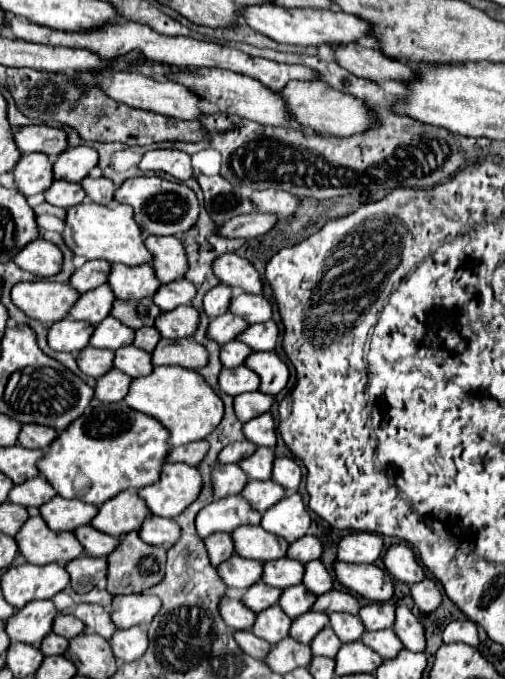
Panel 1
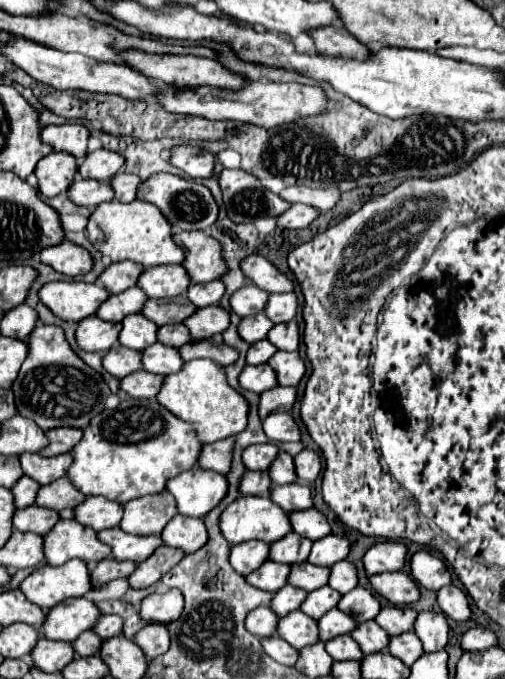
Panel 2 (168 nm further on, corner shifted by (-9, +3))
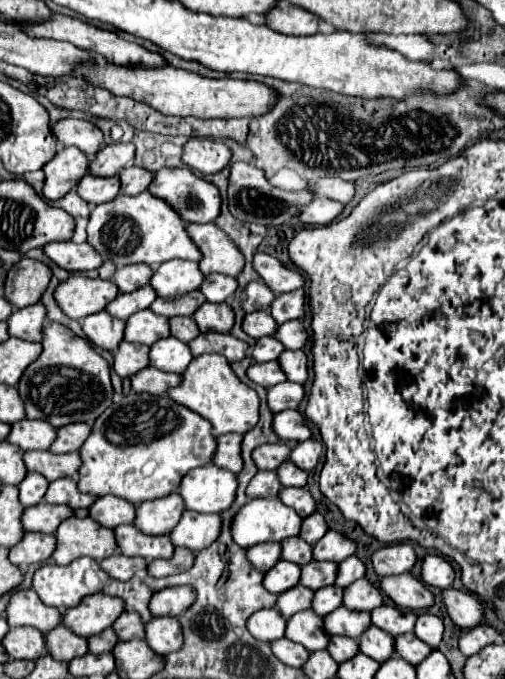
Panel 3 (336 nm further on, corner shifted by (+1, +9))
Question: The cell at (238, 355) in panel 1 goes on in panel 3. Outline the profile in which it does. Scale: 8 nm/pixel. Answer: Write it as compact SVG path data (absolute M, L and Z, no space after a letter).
M262 337L262 339L258 339L256 345L254 345L252 359L254 359L256 363L276 361L282 351L284 351L284 345L282 345L276 337Z

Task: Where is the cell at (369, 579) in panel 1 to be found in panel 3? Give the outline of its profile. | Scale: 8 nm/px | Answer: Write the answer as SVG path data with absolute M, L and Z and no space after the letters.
M412 573L384 577L380 581L380 589L404 609L430 609L434 605L434 593Z

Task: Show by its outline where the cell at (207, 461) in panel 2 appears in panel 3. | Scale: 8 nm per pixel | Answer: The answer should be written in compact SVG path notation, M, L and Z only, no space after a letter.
M226 433L218 437L218 453L214 453L214 463L238 475L244 467L240 445L242 445L242 435L238 433Z

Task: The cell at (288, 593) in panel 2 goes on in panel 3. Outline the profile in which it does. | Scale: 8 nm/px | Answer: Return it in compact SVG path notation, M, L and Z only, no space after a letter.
M296 585L294 589L282 593L282 597L278 597L278 609L282 613L284 619L292 617L298 611L306 611L312 609L312 599L314 599L314 591L304 587L304 585Z

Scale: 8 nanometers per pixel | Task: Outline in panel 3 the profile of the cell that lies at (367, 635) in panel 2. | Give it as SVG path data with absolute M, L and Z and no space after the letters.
M370 627L358 641L360 645L360 651L374 657L376 661L386 661L392 657L394 653L394 637L390 633L384 633L382 629L378 627Z

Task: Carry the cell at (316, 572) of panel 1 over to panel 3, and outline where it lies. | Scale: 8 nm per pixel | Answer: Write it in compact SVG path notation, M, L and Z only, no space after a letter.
M348 557L346 561L340 563L340 569L338 569L338 577L336 577L336 585L338 587L346 587L346 585L352 585L354 581L362 579L366 575L366 565L358 559L358 557Z

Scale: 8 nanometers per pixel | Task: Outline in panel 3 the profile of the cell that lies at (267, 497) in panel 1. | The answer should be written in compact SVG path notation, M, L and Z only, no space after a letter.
M284 487L280 493L280 499L284 505L296 509L300 517L308 517L316 511L316 501L310 495L308 489L298 489L298 487Z

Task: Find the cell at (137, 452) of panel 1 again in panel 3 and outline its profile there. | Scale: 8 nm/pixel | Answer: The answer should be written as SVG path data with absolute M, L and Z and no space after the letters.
M128 393L122 401L108 407L94 423L86 445L82 445L82 467L78 471L78 489L94 497L114 495L122 497L134 505L144 501L160 499L178 491L182 477L196 467L212 463L214 451L218 447L216 437L212 435L212 425L198 413L186 409L184 405L172 401L168 395L150 395L150 393Z

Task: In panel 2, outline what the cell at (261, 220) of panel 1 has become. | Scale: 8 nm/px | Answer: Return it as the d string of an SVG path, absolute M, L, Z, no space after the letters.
M292 205L288 211L276 217L278 227L282 229L304 229L318 217L318 211L308 205Z

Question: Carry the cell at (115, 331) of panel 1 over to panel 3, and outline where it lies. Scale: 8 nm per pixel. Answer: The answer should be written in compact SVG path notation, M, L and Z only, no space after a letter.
M138 311L126 323L126 341L140 345L154 345L158 339L170 337L168 317L156 315L154 311Z

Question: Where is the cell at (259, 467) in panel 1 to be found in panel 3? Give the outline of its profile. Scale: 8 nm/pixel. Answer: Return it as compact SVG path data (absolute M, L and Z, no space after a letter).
M292 461L282 463L282 467L278 467L276 473L284 487L306 487L306 483L308 483L308 473L298 469Z

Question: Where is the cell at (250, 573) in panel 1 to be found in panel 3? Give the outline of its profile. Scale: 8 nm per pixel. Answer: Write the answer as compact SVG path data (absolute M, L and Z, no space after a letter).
M280 561L264 577L266 589L270 589L270 593L274 593L274 595L282 595L284 591L296 587L298 583L300 583L300 567L294 563L288 563L288 561Z

